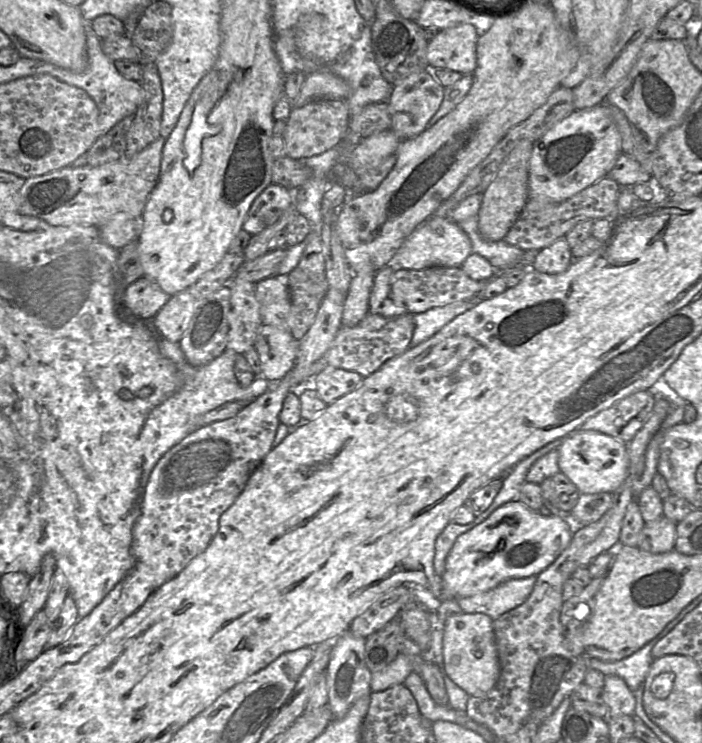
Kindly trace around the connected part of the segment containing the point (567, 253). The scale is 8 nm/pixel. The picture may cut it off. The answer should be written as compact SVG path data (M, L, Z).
M562 237L535 254L531 269L547 274L560 274L568 269L572 260L571 248L566 238Z

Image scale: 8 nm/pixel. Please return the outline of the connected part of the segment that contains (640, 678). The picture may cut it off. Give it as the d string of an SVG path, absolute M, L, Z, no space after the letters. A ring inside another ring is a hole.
M658 639L648 642L634 654L619 661L604 662L589 658L588 669L600 671L605 676L616 675L625 681L632 692L635 692L643 685L651 664L655 660L651 651L657 642Z

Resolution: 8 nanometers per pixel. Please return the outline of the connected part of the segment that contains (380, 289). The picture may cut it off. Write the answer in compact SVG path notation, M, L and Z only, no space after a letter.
M387 265L376 272L369 298L369 313L394 318L406 313L406 308L394 304L390 294L390 280L394 268Z

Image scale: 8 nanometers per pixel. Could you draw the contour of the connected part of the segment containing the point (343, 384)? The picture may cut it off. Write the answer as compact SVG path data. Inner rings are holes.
M330 368L314 376L310 385L318 392L321 399L330 405L358 388L363 378L354 371Z

